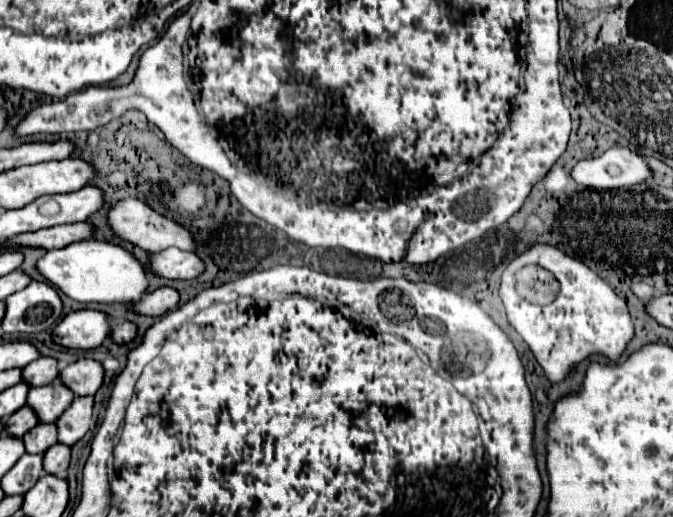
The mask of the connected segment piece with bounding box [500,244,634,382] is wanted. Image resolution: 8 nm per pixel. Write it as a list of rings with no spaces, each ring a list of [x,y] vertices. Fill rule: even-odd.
[[[534,244],[516,260],[510,262],[506,272],[502,274],[500,298],[506,306],[510,324],[530,346],[536,360],[544,368],[548,380],[552,382],[564,380],[570,368],[586,360],[590,354],[598,352],[604,354],[608,360],[616,360],[624,352],[630,338],[634,336],[634,324],[630,320],[626,302],[620,296],[616,296],[616,292],[586,264],[566,256],[564,252],[558,252],[558,248],[550,248],[544,244]],[[526,264],[546,268],[560,282],[560,294],[552,304],[534,306],[516,294],[514,276]]]

